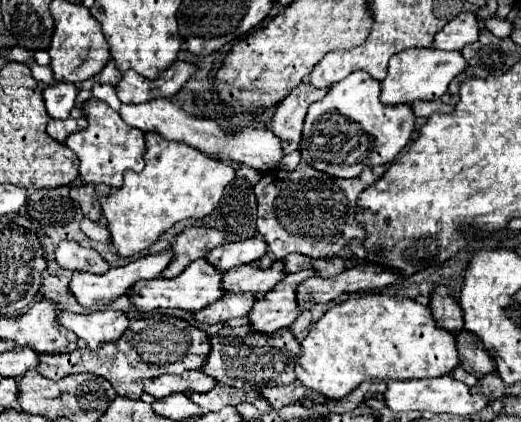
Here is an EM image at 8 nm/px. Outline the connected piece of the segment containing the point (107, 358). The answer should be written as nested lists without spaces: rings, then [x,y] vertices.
[[[122,336],[118,342],[102,344],[98,350],[78,348],[70,354],[42,354],[38,372],[52,380],[60,380],[64,376],[78,374],[78,372],[92,372],[96,376],[108,378],[108,382],[114,386],[118,396],[126,396],[132,400],[138,400],[144,394],[144,390],[142,390],[144,380],[162,376],[162,374],[170,374],[170,370],[162,370],[162,366],[146,366],[146,362],[142,362],[142,358],[138,356],[138,350],[134,350],[134,338],[126,338],[126,336]]]

